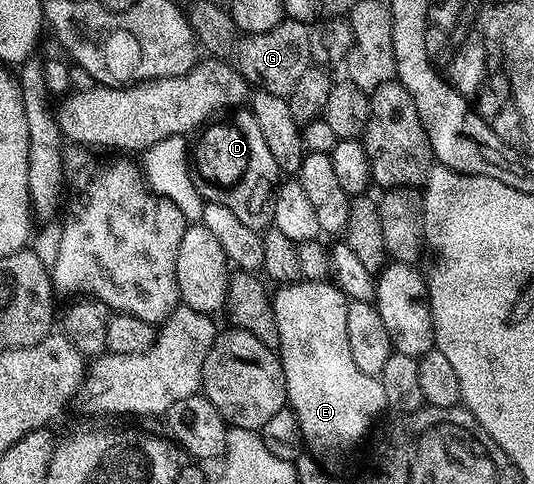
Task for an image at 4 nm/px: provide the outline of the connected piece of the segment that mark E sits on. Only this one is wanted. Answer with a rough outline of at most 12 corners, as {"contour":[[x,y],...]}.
{"contour":[[330,281],[274,291],[303,444],[338,463],[387,410]]}

